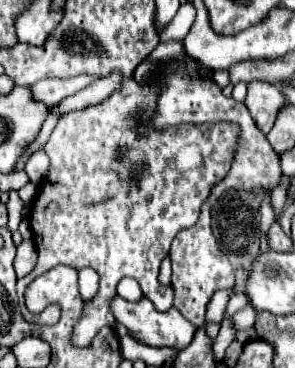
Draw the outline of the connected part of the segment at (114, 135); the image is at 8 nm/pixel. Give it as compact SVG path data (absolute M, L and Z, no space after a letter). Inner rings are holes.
M125 81L123 89L107 101L61 115L45 143L51 169L29 217L39 259L35 269L17 281L17 295L27 321L54 325L60 318L57 304L37 315L25 307L23 293L29 283L55 265L71 265L77 271L93 267L101 277L101 287L95 299L84 302L83 319L71 337L74 345L89 345L101 327L115 323L111 297L117 295L117 283L123 277L137 279L143 295L159 311L167 311L173 305L173 289L161 287L157 281L159 265L167 257L173 237L181 229L195 225L209 189L231 167L239 131L233 123L177 125L163 133L137 127L139 111L144 112L143 119L151 119L159 93L158 85L147 89L137 81ZM133 175L139 179L131 179Z

